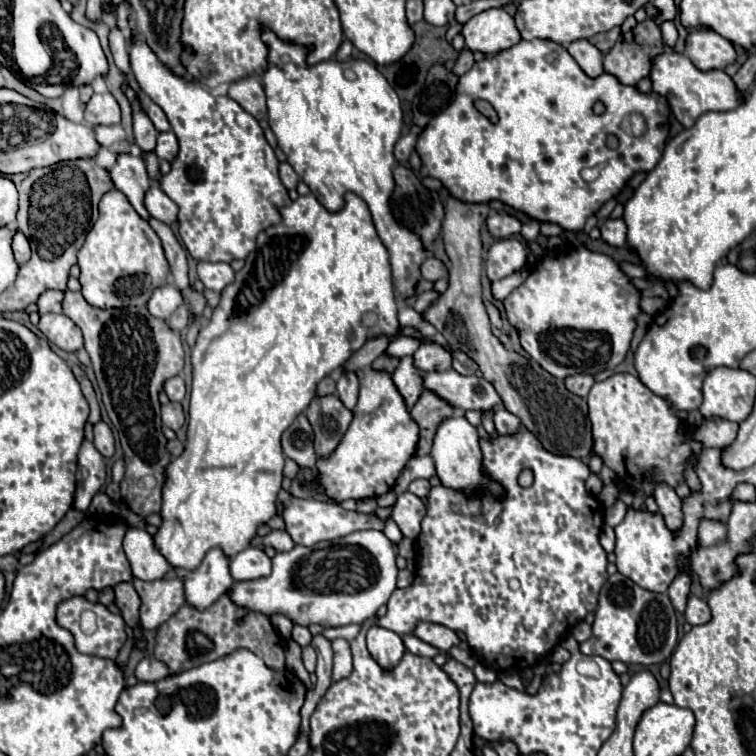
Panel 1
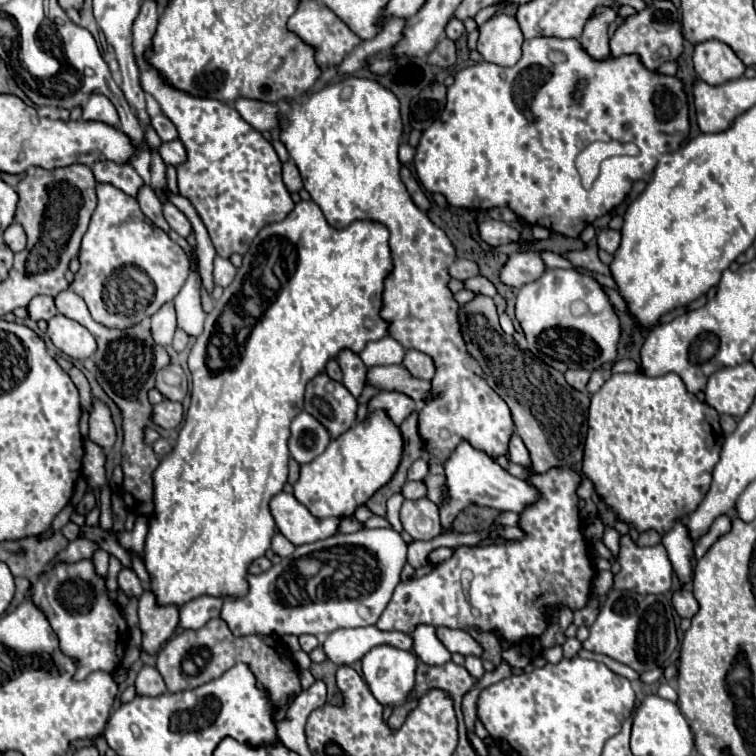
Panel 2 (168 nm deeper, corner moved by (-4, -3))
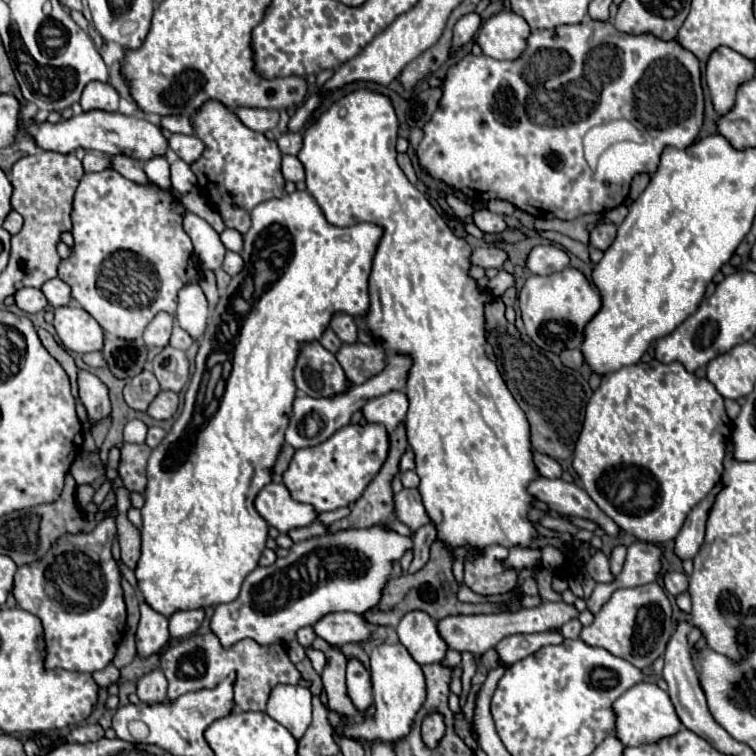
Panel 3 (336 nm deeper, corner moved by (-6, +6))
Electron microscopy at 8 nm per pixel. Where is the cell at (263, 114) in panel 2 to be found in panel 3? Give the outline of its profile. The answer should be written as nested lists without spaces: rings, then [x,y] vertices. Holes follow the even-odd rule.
[[[238,107],[236,115],[240,117],[240,121],[260,133],[266,133],[270,129],[276,129],[280,113],[278,111],[268,111],[268,109],[252,109],[252,107]]]

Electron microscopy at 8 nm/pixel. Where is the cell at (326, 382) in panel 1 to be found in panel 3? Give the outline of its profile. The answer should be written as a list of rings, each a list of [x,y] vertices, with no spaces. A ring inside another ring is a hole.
[[[326,329],[324,331],[324,335],[322,335],[322,339],[320,339],[320,343],[322,343],[322,347],[324,349],[328,349],[330,353],[338,353],[340,351],[340,339],[334,335],[334,331],[332,329]]]

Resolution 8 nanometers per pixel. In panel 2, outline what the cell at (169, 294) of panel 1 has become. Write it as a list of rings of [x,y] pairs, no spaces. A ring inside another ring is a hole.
[[[166,304],[166,306],[162,306],[162,310],[158,310],[158,314],[152,316],[150,334],[156,344],[168,346],[168,344],[172,344],[174,332],[176,332],[176,312],[174,312],[172,304]]]

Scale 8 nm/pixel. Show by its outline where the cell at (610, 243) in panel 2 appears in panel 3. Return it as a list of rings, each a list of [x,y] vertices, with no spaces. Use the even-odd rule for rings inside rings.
[[[610,221],[598,223],[590,231],[590,245],[600,249],[600,251],[606,251],[612,245],[612,241],[616,239],[616,231],[618,231],[618,227],[614,223],[610,223]]]

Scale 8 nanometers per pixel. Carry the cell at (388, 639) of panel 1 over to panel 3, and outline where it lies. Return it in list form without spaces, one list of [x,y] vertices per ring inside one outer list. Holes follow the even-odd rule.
[[[382,643],[372,649],[370,653],[370,673],[372,673],[372,689],[374,689],[374,705],[376,715],[368,719],[364,725],[356,725],[354,733],[362,739],[376,739],[384,743],[394,743],[408,735],[414,715],[418,713],[424,697],[426,697],[426,683],[420,665],[412,659],[408,649],[402,643],[390,645]]]

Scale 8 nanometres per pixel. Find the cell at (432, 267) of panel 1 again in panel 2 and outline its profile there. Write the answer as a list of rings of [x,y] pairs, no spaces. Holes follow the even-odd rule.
[[[456,260],[452,266],[450,266],[450,276],[452,278],[458,278],[458,280],[468,280],[472,276],[478,276],[480,274],[480,268],[476,262],[472,260]]]

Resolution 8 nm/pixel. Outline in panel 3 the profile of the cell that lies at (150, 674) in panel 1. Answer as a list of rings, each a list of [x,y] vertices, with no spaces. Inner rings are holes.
[[[154,669],[142,675],[136,683],[136,695],[144,703],[160,703],[166,701],[166,677],[160,669]]]

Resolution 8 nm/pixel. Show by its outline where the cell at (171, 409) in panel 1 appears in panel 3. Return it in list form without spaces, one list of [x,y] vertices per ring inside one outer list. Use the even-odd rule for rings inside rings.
[[[160,391],[148,407],[148,415],[154,419],[170,419],[178,409],[178,395],[174,391]]]

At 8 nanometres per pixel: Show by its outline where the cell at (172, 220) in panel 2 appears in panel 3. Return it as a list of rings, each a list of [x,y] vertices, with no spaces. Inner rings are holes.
[[[184,211],[182,213],[182,221],[184,221],[184,231],[188,233],[188,237],[194,243],[194,253],[200,261],[202,269],[218,269],[222,265],[224,259],[224,245],[220,241],[220,235],[198,215]]]

